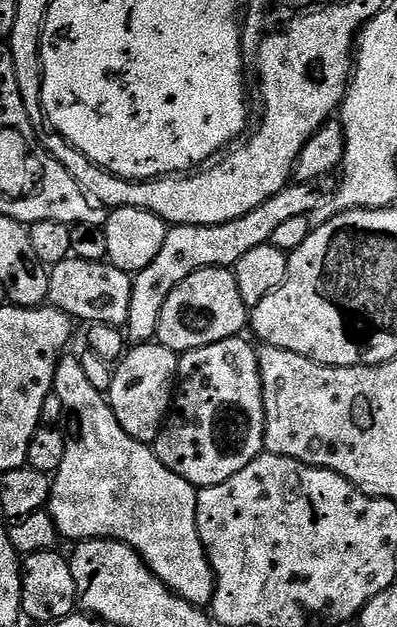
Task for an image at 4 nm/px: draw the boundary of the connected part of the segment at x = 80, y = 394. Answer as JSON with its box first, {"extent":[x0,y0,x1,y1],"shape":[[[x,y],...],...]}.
{"extent":[49,356,215,607],"shape":[[[60,356],[59,366],[55,368],[55,387],[54,392],[57,399],[61,399],[63,404],[63,412],[65,414],[65,459],[61,462],[61,467],[53,475],[51,483],[51,500],[49,502],[49,512],[53,523],[57,527],[60,538],[71,540],[71,543],[80,541],[92,541],[95,537],[105,537],[109,541],[120,541],[128,545],[133,551],[137,551],[137,555],[143,562],[153,571],[153,575],[157,575],[157,579],[161,579],[161,583],[165,583],[165,587],[169,587],[181,599],[185,599],[189,603],[200,607],[210,606],[213,595],[215,594],[215,572],[211,569],[211,565],[207,561],[207,552],[199,538],[197,531],[197,499],[199,494],[195,486],[190,485],[185,479],[181,479],[181,475],[173,475],[173,471],[169,471],[169,467],[165,467],[165,463],[161,463],[155,457],[154,448],[150,444],[142,441],[135,441],[121,427],[121,423],[117,423],[117,415],[113,415],[111,410],[111,402],[104,394],[97,391],[97,387],[93,387],[93,383],[89,383],[89,379],[85,376],[85,370],[81,367],[79,357]]]}

